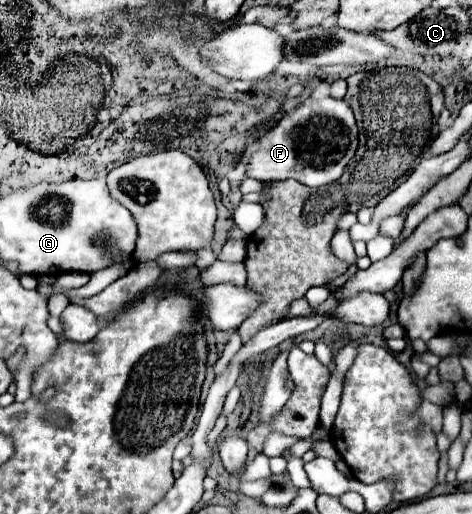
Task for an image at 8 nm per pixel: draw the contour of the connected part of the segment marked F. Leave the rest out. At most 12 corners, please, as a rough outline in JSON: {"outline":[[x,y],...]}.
{"outline":[[308,99],[238,157],[246,177],[322,187],[358,147],[342,99]]}

